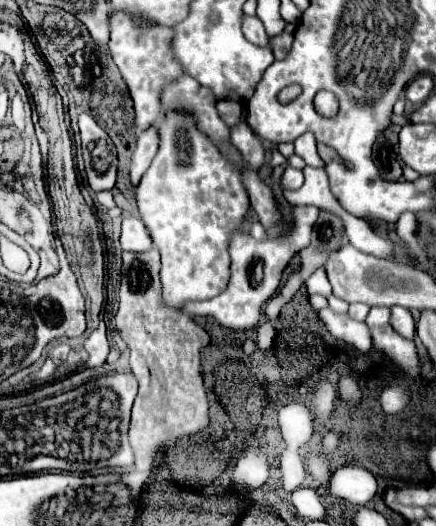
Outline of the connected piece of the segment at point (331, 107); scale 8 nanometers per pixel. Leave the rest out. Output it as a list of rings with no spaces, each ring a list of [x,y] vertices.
[[[325,90],[319,91],[314,99],[314,106],[320,115],[326,117],[335,116],[339,109],[338,100],[335,95]]]

